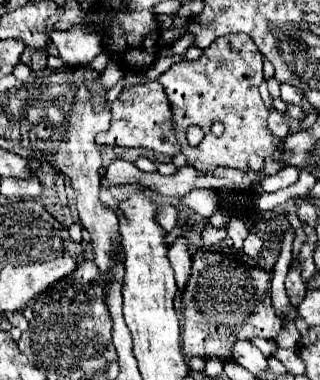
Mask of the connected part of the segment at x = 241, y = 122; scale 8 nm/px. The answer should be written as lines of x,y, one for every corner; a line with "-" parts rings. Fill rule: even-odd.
222,36
204,48
198,60
180,60
172,64
158,80
172,104
172,116
176,118
176,138
192,168
200,172
210,172
218,166
248,168
250,154
264,158
268,152
276,150
278,138
274,138
266,126
270,112
258,92
258,86
264,82
262,54
250,36
-
212,122
224,124
226,130
220,138
210,134
-
190,126
200,126
204,130
204,138
198,146
190,146
186,140
186,130

